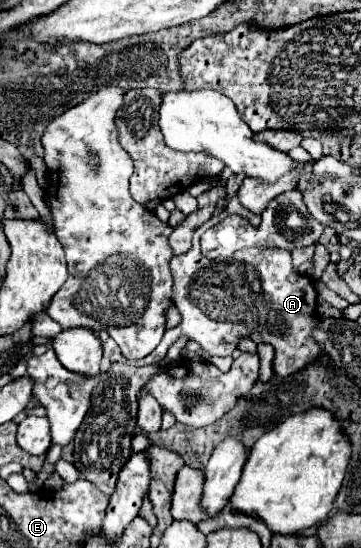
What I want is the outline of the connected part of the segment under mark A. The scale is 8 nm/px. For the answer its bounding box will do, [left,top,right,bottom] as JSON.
[104,198,322,376]

